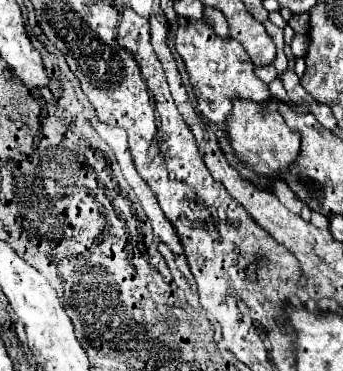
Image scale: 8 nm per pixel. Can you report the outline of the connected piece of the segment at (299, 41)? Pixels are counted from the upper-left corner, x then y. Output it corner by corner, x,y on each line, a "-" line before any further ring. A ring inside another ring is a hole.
295,34
290,46
295,58
303,58
309,46
308,37
301,34

